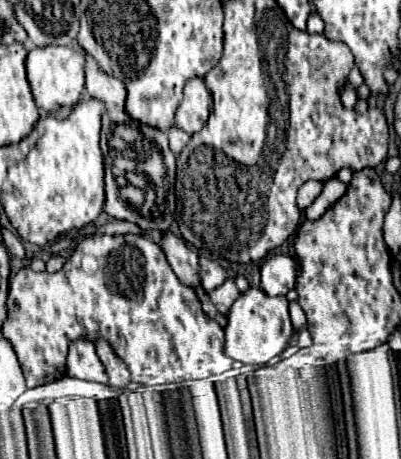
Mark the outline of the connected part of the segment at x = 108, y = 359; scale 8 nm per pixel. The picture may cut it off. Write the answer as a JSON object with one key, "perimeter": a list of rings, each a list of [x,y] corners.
{"perimeter":[[[103,337],[95,339],[95,347],[97,347],[97,355],[99,355],[101,363],[105,365],[105,371],[109,375],[109,379],[111,379],[109,385],[123,389],[129,383],[129,379],[131,379],[127,365],[115,355],[115,351],[111,349],[111,345]]]}

